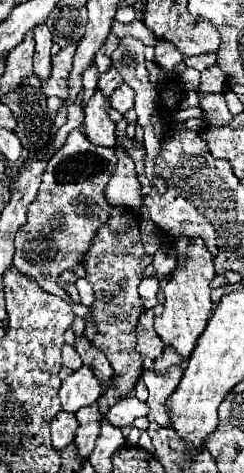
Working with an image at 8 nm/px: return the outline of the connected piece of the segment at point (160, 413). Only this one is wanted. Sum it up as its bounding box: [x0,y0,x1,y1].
[143,366,183,428]

